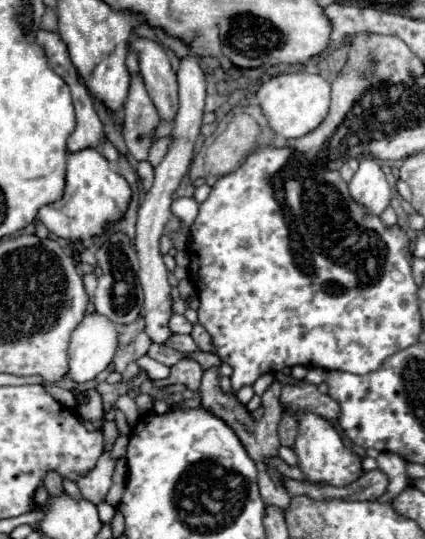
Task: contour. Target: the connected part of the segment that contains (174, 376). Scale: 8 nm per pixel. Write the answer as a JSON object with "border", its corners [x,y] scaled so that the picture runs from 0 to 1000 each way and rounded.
{"border":[[[435,660],[416,675],[402,679],[402,694],[393,705],[369,705],[360,709],[362,716],[388,718],[407,712],[431,712],[449,724],[468,724],[468,709],[478,698],[478,683],[468,679],[464,668]]]}

